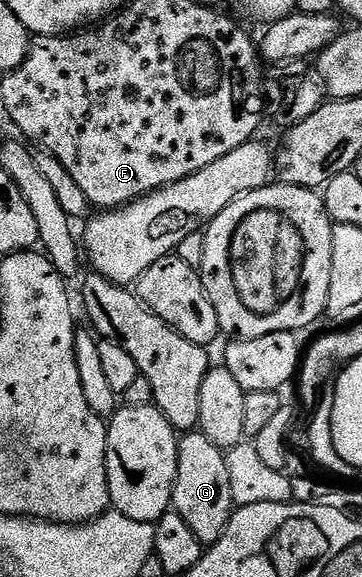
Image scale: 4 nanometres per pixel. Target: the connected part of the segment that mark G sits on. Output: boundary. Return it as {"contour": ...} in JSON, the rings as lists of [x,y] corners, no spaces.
{"contour":[[[199,431],[185,433],[178,441],[178,471],[172,492],[172,509],[186,519],[186,527],[198,535],[205,547],[218,543],[226,531],[234,506],[230,495],[230,474],[226,472],[225,450],[214,447]]]}

